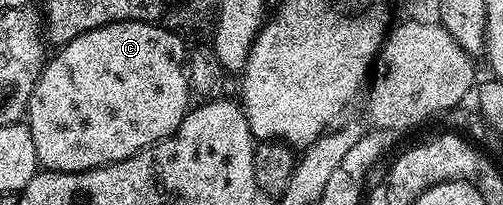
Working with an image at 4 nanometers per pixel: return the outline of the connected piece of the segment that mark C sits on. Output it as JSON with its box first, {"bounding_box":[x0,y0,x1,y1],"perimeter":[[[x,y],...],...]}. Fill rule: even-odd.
{"bounding_box":[28,20,192,172],"perimeter":[[[117,20],[72,38],[55,52],[58,53],[55,56],[53,53],[47,59],[40,78],[32,90],[28,109],[28,127],[32,134],[32,142],[36,142],[38,163],[43,169],[52,172],[84,172],[87,168],[101,168],[103,164],[115,164],[121,160],[127,160],[129,156],[135,156],[137,152],[152,146],[156,141],[168,138],[178,129],[180,122],[186,117],[188,105],[192,100],[189,87],[186,84],[186,71],[183,68],[187,49],[179,36],[172,34],[167,28],[161,27],[157,23],[145,20]]]}

